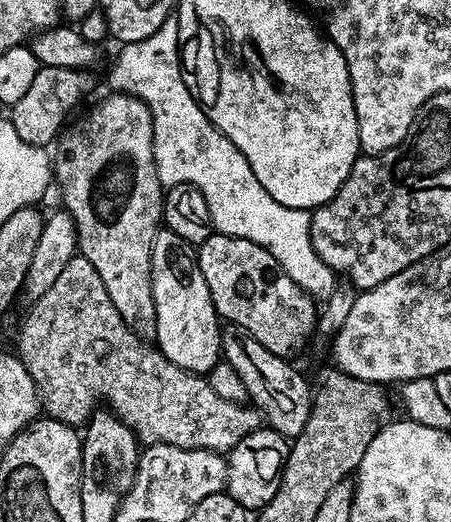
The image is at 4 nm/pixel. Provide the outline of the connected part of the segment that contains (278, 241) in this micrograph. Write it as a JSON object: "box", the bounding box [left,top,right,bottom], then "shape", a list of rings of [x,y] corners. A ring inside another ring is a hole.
{"box":[110,16,336,299],"shape":[[[170,16],[164,19],[164,23],[160,23],[160,27],[156,27],[156,31],[152,31],[152,35],[148,35],[148,39],[140,39],[139,41],[128,41],[121,46],[122,49],[118,53],[118,58],[114,61],[114,66],[110,69],[110,89],[115,93],[130,93],[133,97],[139,97],[143,103],[150,108],[152,115],[152,127],[154,128],[154,158],[156,159],[156,171],[160,183],[164,187],[171,185],[195,185],[202,192],[204,199],[208,199],[208,211],[214,220],[214,229],[224,235],[232,235],[240,239],[248,239],[252,243],[256,243],[260,247],[264,247],[264,251],[268,251],[268,255],[272,255],[272,259],[276,259],[276,263],[280,263],[280,267],[300,288],[312,298],[325,299],[332,295],[336,284],[336,274],[334,270],[328,267],[328,263],[324,263],[324,259],[320,259],[320,255],[316,255],[316,251],[312,247],[312,235],[310,234],[310,215],[309,209],[293,209],[292,207],[284,207],[284,203],[276,203],[276,199],[272,199],[272,195],[268,195],[268,191],[264,191],[264,187],[260,187],[260,183],[256,179],[256,175],[252,175],[252,167],[248,167],[248,159],[244,159],[244,155],[240,155],[240,151],[226,138],[215,125],[210,122],[208,115],[198,106],[198,101],[192,95],[192,91],[188,91],[188,87],[182,78],[182,55],[178,44],[178,19],[177,16]]]}

